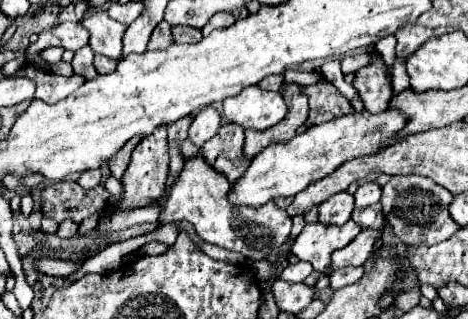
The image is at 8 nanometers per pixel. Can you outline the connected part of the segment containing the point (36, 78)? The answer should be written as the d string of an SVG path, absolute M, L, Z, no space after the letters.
M21 67L17 71L17 75L21 77L29 77L35 83L35 95L33 99L41 99L45 103L57 103L61 99L65 99L69 93L73 93L75 89L79 89L83 85L83 77L81 75L73 75L73 77L59 77L51 71L39 69L39 67Z

